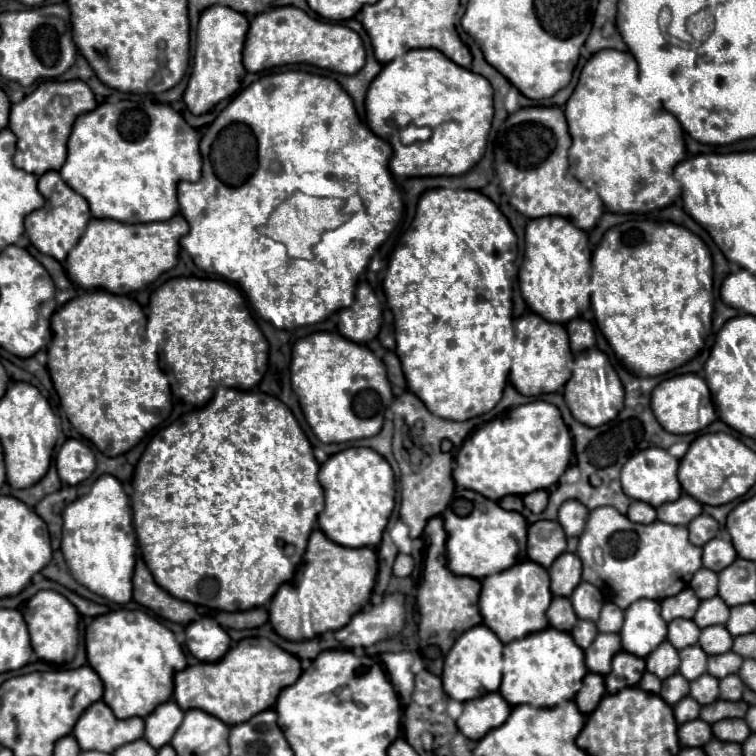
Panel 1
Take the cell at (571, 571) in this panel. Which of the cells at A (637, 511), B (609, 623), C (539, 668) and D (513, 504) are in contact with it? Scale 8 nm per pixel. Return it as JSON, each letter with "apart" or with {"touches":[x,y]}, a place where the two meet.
{"A":"apart","B":"apart","C":"apart","D":"apart"}

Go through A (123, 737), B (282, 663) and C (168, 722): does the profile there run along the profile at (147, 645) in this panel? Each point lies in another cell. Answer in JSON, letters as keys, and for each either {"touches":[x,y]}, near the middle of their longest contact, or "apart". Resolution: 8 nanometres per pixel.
{"A":{"touches":[116,715]},"B":{"touches":[174,677]},"C":{"touches":[156,706]}}

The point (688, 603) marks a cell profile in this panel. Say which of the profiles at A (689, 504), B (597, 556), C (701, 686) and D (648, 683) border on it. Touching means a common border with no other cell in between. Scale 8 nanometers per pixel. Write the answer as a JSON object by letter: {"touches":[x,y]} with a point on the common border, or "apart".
{"A":"apart","B":{"touches":[675,594]},"C":"apart","D":"apart"}

